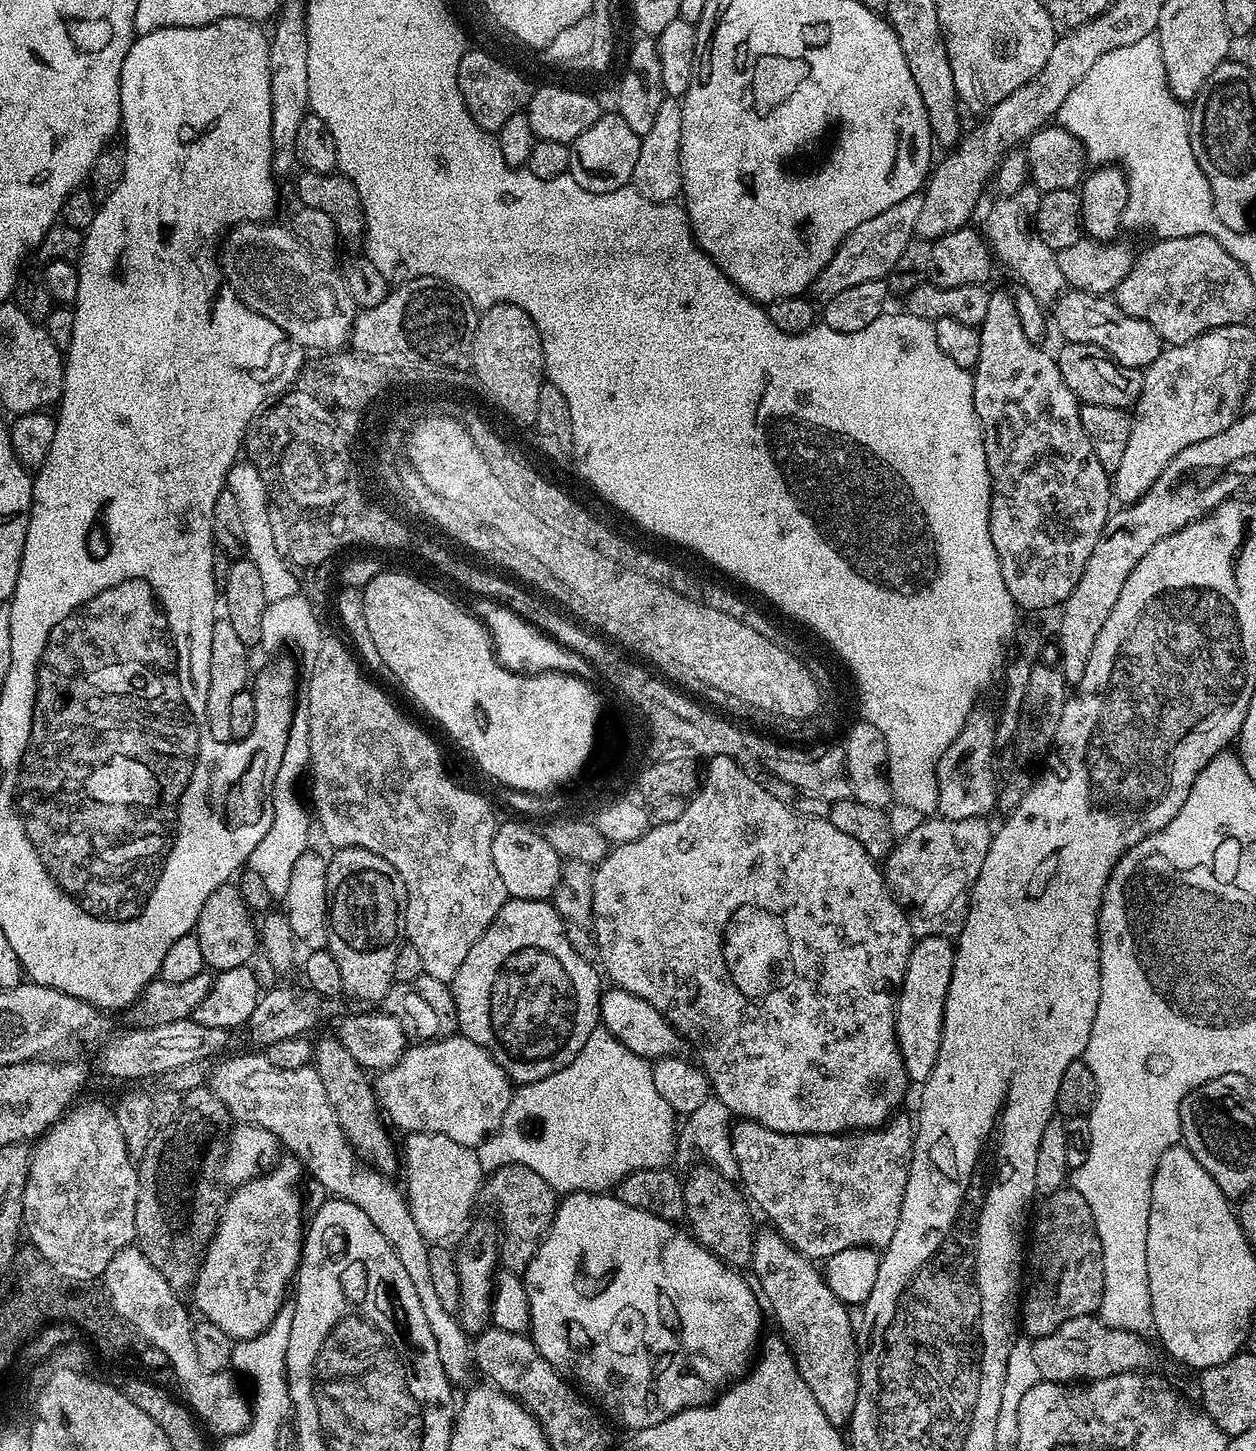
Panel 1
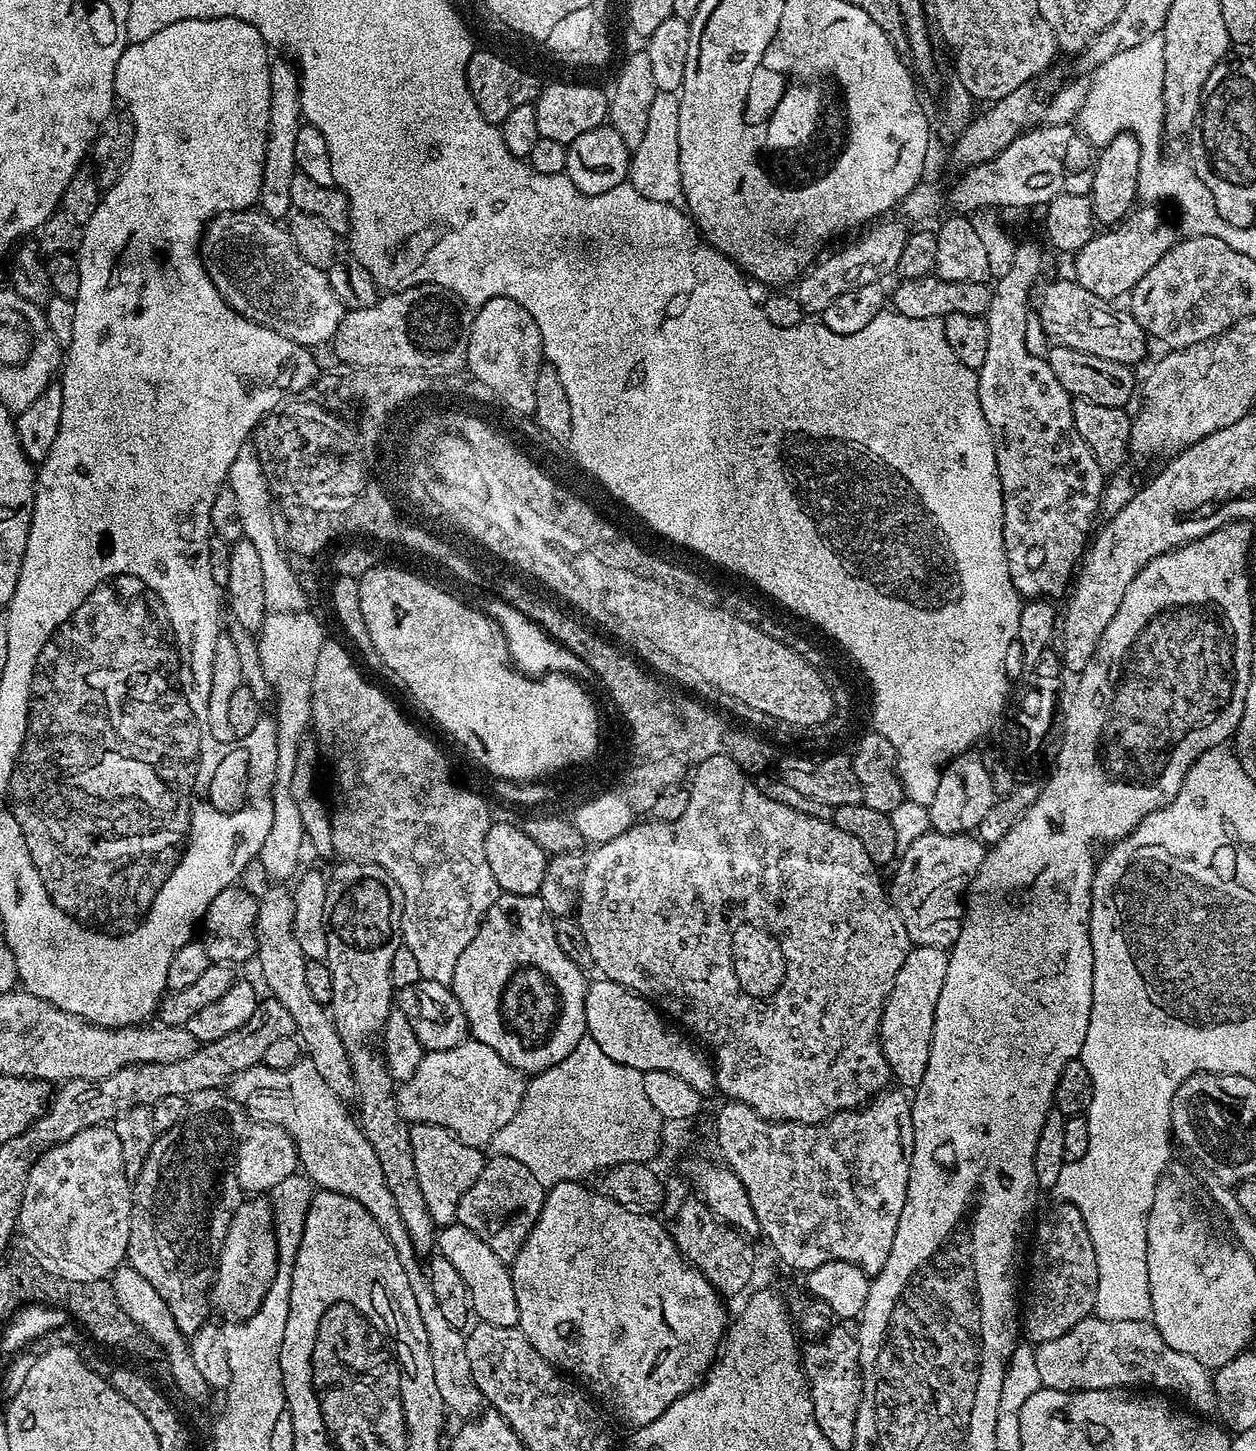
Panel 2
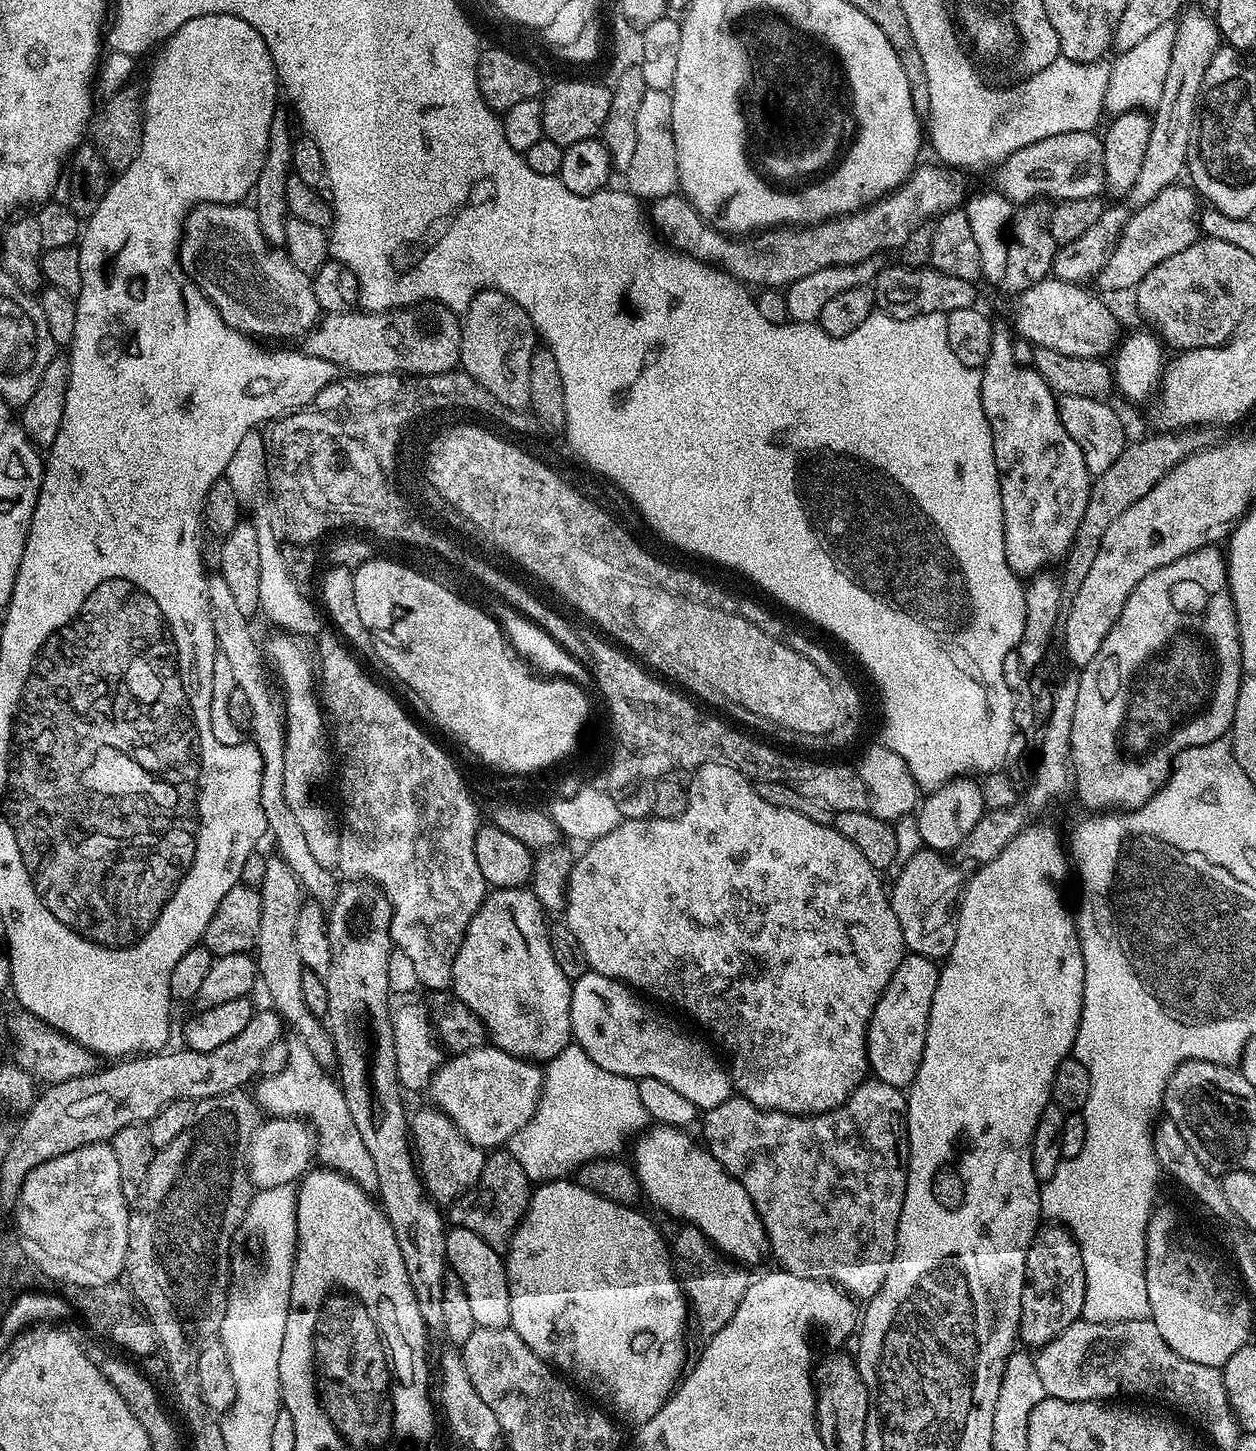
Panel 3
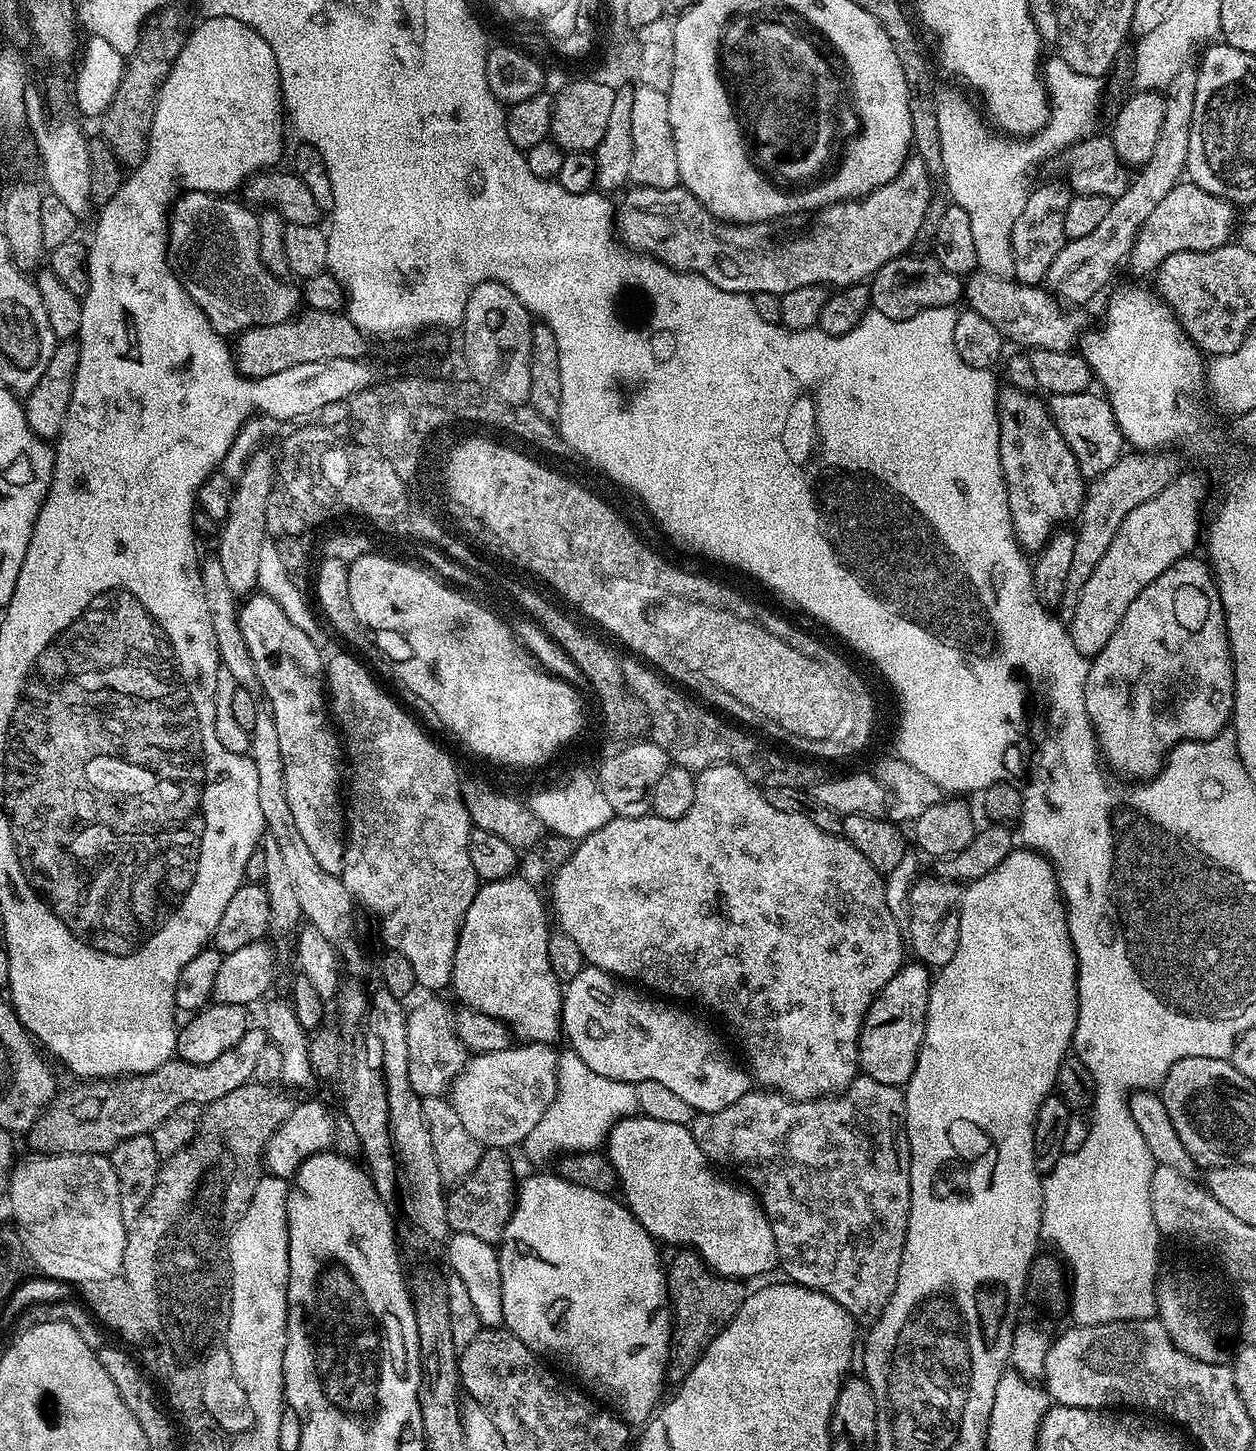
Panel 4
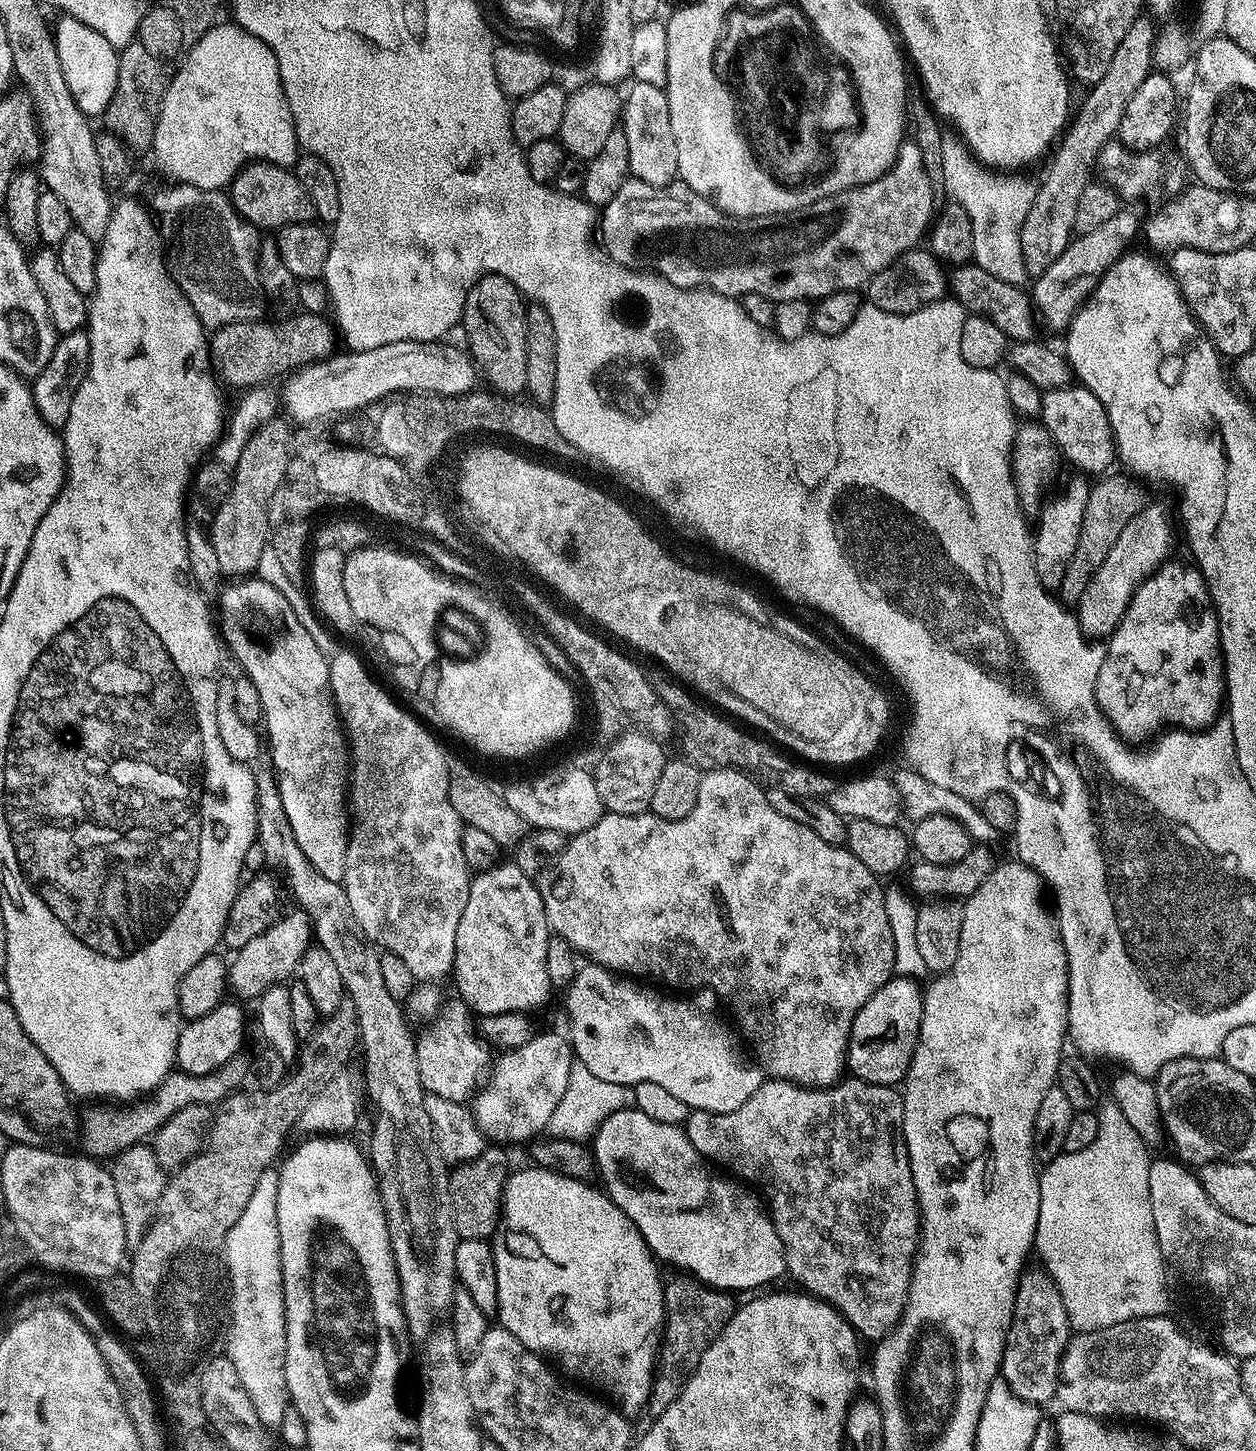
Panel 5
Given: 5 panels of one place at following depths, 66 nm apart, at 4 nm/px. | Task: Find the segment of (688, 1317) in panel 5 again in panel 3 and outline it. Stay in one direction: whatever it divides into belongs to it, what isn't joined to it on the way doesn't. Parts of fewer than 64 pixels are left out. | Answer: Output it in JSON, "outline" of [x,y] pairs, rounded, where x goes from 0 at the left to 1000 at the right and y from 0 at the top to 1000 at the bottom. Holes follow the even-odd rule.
{"outline":[[[552,845],[542,846],[538,855],[533,857],[533,870],[538,877],[541,887],[549,899],[549,910],[561,922],[565,922],[584,908],[584,903],[594,895],[594,889],[598,886],[600,880],[596,879],[593,872],[584,870],[574,864],[569,857],[566,857],[557,847]]]}

